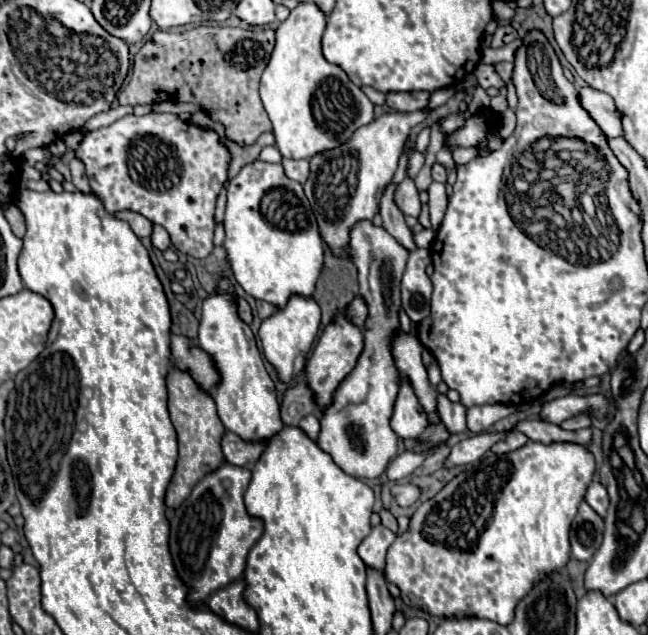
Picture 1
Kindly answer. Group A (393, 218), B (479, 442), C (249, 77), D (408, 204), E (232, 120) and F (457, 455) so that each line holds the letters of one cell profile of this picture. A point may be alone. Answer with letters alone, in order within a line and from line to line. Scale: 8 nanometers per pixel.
A
B F
C E
D

